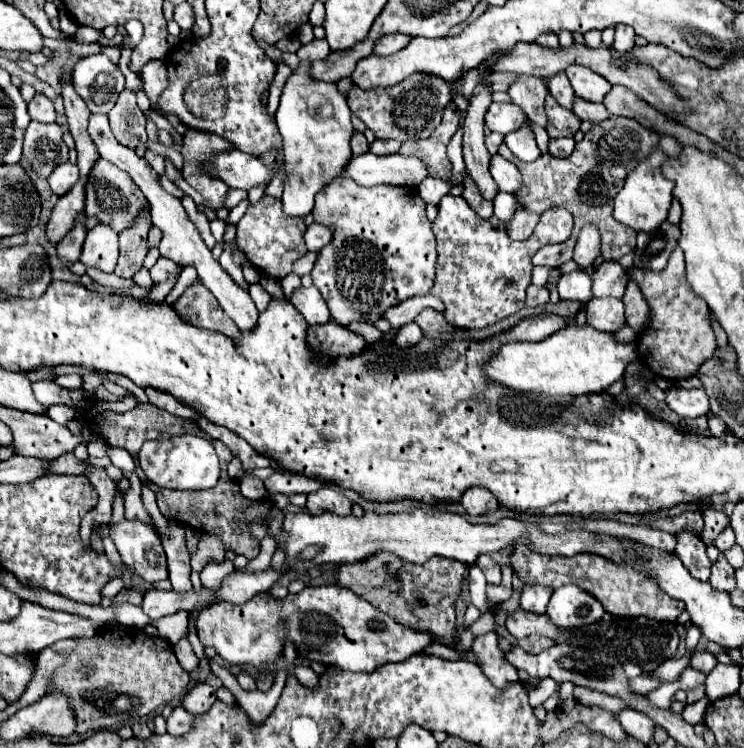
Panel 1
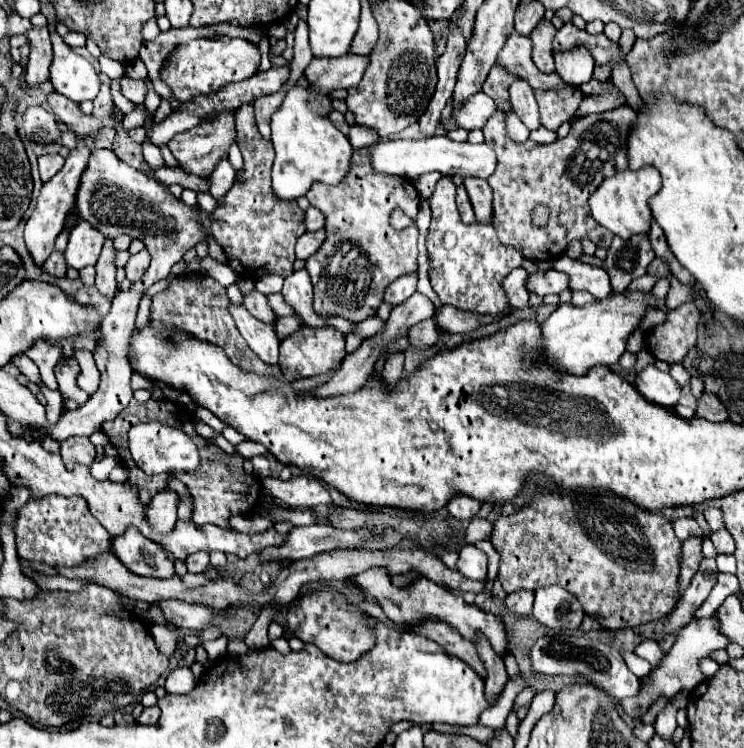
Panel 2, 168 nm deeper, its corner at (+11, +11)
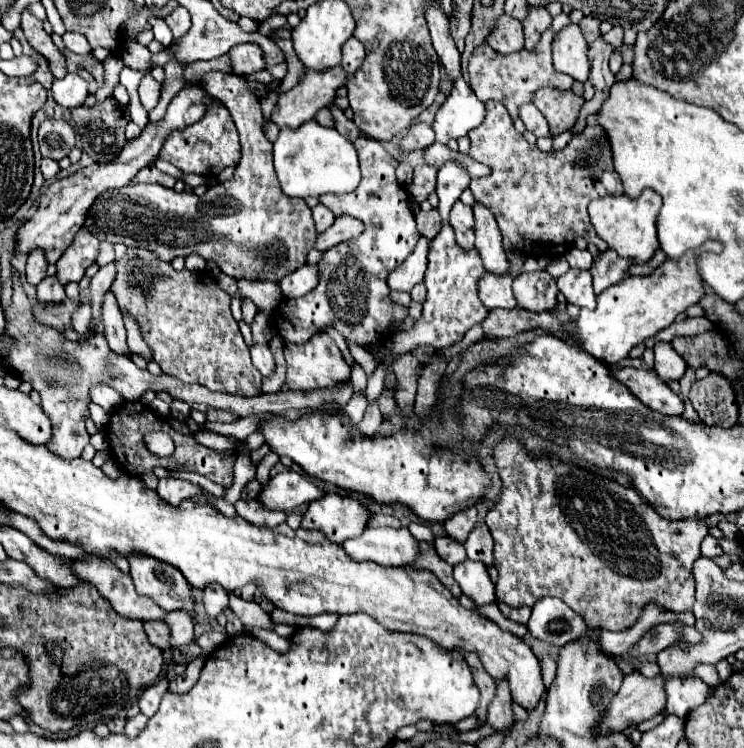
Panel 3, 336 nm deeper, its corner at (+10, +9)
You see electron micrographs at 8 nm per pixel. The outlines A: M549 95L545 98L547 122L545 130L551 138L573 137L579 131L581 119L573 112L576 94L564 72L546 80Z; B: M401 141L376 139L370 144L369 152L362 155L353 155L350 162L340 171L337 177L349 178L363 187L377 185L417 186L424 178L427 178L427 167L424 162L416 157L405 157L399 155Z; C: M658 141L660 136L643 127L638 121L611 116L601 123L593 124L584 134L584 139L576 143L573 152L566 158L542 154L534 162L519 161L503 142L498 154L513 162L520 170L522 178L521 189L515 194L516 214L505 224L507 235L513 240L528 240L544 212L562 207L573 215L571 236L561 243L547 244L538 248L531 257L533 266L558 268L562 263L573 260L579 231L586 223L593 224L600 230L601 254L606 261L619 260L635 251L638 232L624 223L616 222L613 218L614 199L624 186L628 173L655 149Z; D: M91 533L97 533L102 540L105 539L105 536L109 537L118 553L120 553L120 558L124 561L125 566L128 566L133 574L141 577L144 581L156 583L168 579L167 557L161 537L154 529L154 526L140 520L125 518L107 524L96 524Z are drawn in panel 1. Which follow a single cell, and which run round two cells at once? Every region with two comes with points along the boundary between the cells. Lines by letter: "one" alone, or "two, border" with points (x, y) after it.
A: two, border (549, 94), (564, 107), (572, 111)
B: two, border (369, 152), (371, 151), (378, 155), (398, 153)
C: one
D: one

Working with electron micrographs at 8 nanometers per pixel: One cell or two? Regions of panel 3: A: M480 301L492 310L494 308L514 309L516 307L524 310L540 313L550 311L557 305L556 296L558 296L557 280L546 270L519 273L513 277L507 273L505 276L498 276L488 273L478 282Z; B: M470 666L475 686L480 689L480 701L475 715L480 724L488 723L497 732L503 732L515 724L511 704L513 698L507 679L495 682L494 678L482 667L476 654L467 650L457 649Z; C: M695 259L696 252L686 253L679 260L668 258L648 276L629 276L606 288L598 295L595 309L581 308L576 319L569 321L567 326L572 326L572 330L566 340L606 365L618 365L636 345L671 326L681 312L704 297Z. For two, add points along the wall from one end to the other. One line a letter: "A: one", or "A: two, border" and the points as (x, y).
A: two, border (515, 277), (511, 288), (517, 306)
B: two, border (497, 682), (493, 697), (486, 707), (486, 722)
C: one

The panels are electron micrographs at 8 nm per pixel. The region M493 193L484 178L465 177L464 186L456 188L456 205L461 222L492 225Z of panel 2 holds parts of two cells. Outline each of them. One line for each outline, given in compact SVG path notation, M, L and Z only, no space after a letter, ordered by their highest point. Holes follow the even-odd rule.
M465 177L464 188L470 198L476 222L492 225L493 193L484 178Z
M463 185L456 188L456 205L463 224L471 225L476 222L467 189Z

